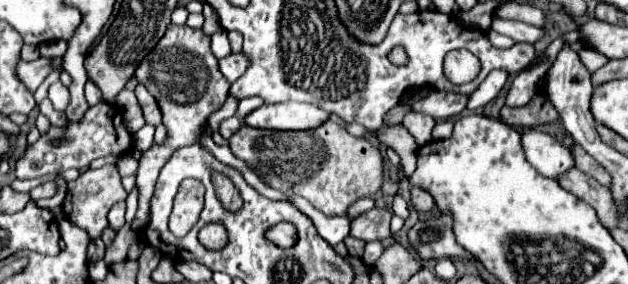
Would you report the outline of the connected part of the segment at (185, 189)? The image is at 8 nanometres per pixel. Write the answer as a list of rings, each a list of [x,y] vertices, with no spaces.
[[[186,178],[181,182],[169,221],[169,229],[177,237],[187,235],[197,223],[199,213],[203,211],[204,194],[205,188],[200,181]]]

